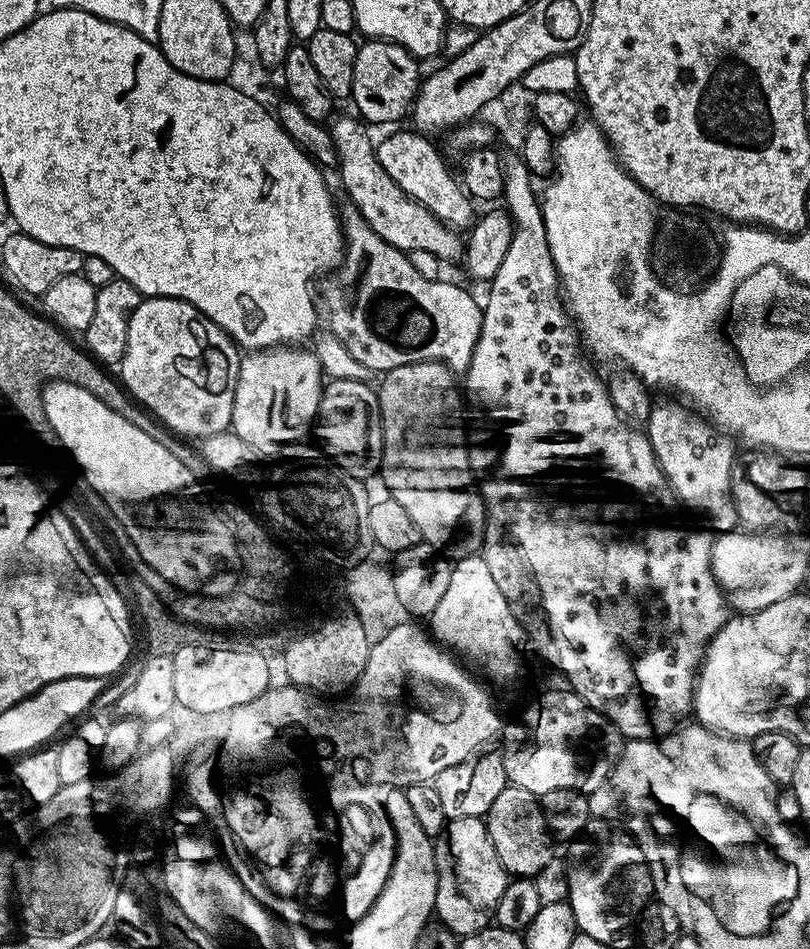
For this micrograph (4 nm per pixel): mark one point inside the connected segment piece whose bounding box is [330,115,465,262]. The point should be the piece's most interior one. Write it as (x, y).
(396, 218)

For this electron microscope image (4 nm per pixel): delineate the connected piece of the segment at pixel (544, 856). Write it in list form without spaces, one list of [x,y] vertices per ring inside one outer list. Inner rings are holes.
[[[511,786],[504,788],[502,794],[494,798],[494,806],[490,806],[486,823],[504,871],[513,877],[535,878],[538,870],[554,859],[554,841],[548,834],[539,799],[530,790]]]

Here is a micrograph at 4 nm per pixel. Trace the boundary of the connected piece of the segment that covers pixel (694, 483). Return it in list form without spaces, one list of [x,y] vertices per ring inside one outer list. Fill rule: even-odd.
[[[657,403],[648,419],[646,435],[677,501],[696,512],[704,512],[717,533],[733,531],[737,527],[738,504],[732,501],[732,448],[727,444],[729,441],[717,435],[703,416],[680,404]]]

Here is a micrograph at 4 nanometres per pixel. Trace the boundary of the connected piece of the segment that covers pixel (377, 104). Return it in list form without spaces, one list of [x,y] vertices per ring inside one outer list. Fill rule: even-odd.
[[[368,38],[363,42],[365,44],[361,43],[357,47],[354,58],[354,86],[350,100],[356,103],[355,111],[369,125],[392,124],[403,116],[405,119],[422,83],[421,61],[389,40]]]

